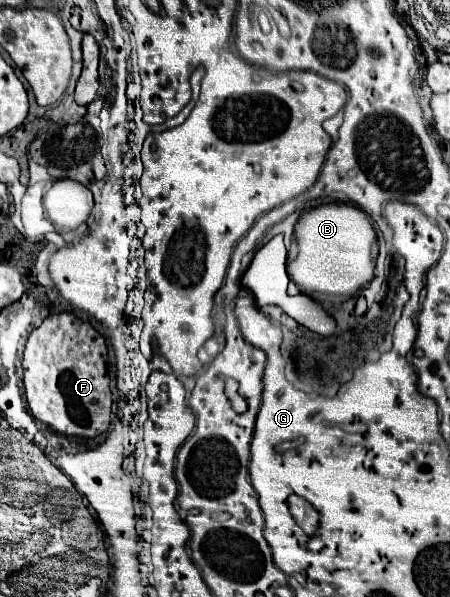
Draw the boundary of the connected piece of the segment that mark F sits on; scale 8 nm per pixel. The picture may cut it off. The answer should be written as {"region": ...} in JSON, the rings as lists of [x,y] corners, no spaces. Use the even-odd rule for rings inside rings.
{"region":[[[73,313],[49,315],[37,329],[31,331],[23,355],[23,383],[29,409],[35,419],[47,423],[61,435],[97,437],[110,426],[111,391],[107,372],[107,345],[89,323],[77,319]]]}

